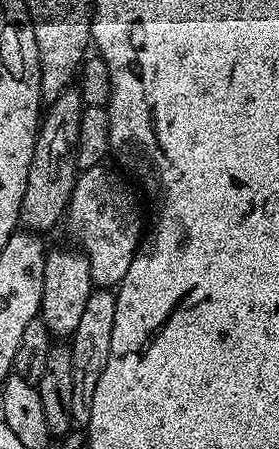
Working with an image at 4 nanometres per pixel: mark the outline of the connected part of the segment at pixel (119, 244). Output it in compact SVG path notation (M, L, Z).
M99 164L78 172L77 182L69 200L67 225L69 221L69 229L73 232L74 239L78 241L74 242L89 260L94 286L116 287L127 275L127 267L131 267L133 257L143 240L143 225L141 229L141 213L137 210L137 201L133 198L132 191L111 170L105 168L104 164Z

